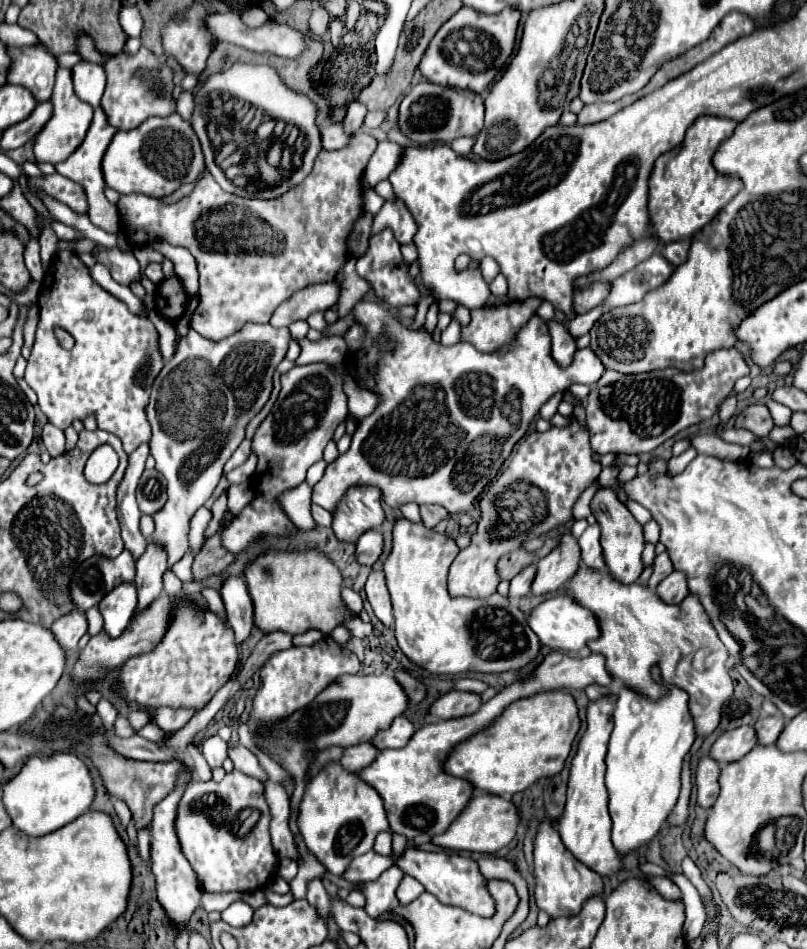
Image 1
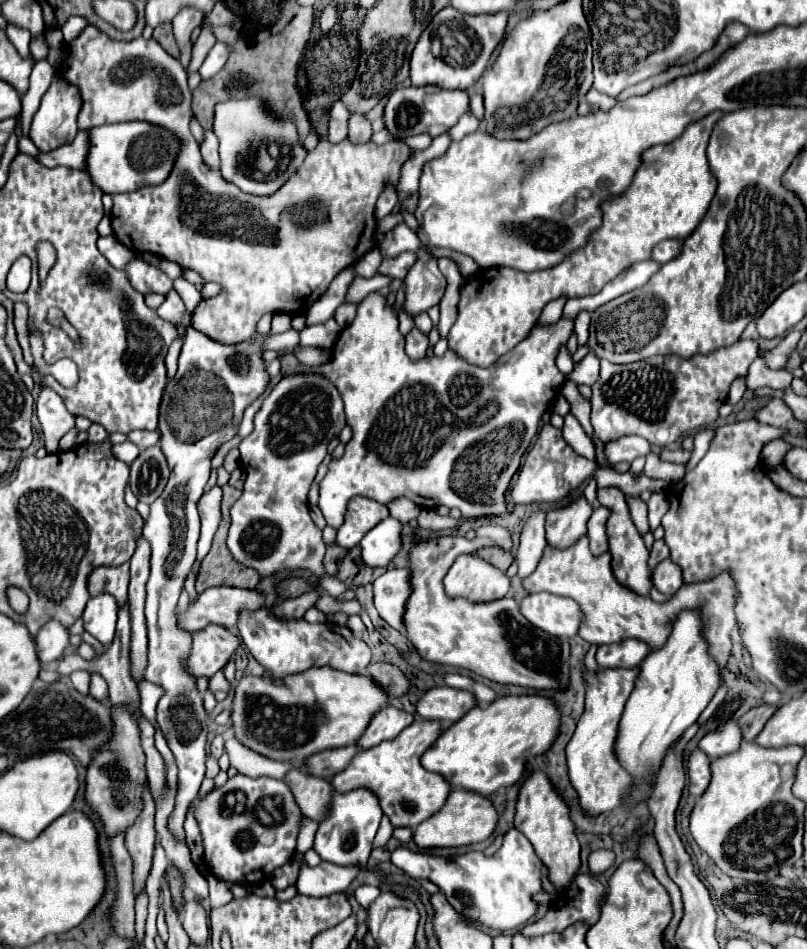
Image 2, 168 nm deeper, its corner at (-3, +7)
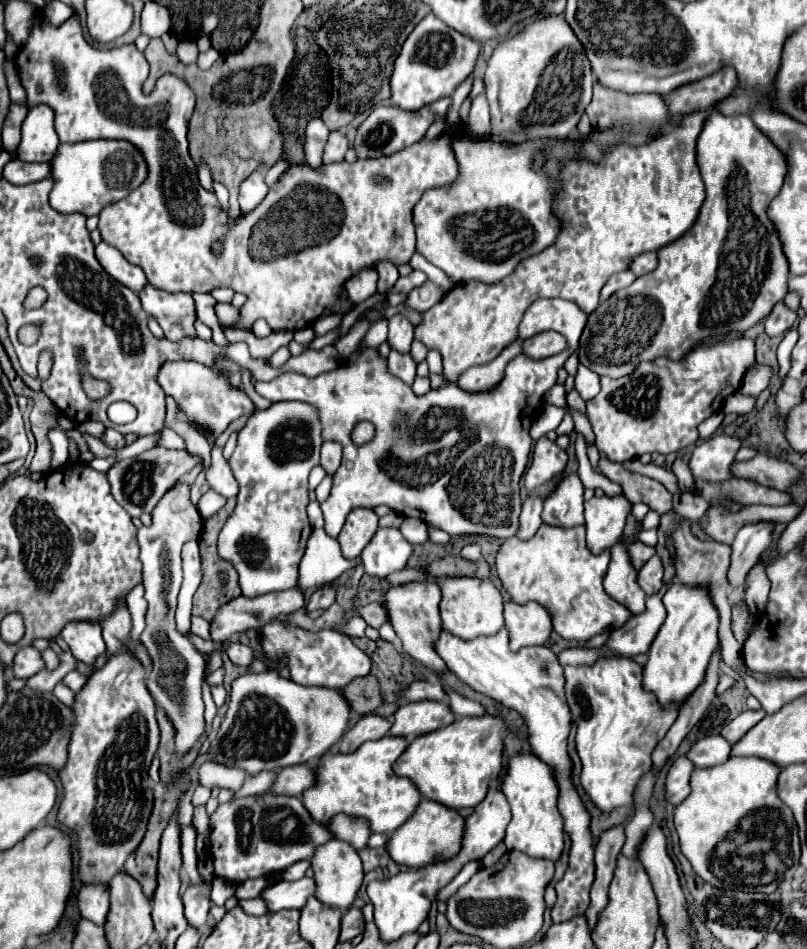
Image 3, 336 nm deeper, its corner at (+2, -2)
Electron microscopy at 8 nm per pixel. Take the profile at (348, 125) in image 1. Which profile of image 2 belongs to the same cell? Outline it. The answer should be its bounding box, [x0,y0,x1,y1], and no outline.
[329,102,349,144]

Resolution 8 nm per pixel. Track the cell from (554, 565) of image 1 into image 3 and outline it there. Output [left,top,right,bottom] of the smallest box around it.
[542,475,584,529]

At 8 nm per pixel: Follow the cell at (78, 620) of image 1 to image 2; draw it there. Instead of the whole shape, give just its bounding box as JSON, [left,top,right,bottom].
[35,622,69,664]

